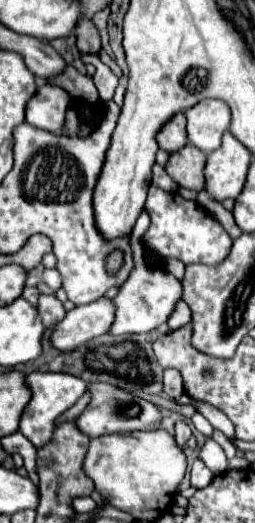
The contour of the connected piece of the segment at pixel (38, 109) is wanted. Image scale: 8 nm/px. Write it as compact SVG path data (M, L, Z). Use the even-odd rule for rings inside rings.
M50 84L38 86L36 94L26 104L26 122L48 132L60 132L68 102L70 96L66 90Z

